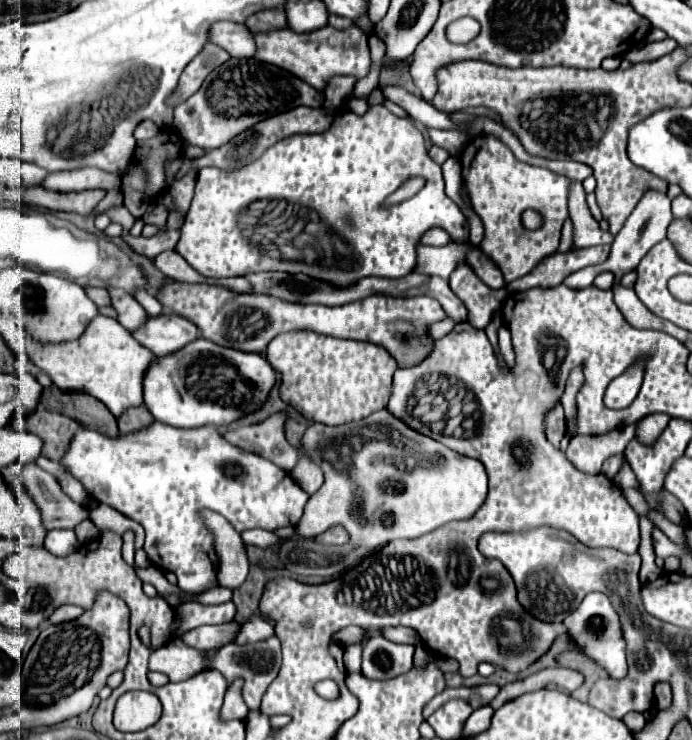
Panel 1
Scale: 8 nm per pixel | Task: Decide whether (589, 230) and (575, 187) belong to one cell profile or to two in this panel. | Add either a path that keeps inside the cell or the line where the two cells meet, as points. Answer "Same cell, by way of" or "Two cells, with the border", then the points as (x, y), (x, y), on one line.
Same cell, by way of (580, 212)

